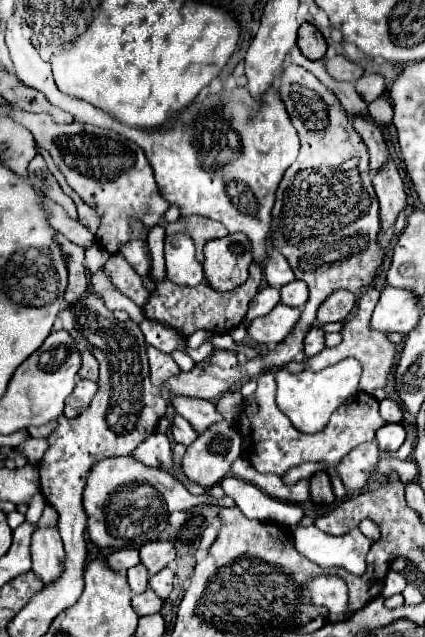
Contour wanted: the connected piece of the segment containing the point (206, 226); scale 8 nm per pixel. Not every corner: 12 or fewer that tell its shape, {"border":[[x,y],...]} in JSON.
{"border":[[182,216],[166,232],[186,232],[194,240],[196,259],[204,261],[208,240],[228,232],[220,222],[204,216]]}

